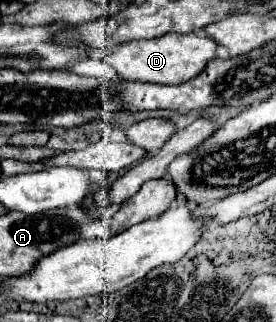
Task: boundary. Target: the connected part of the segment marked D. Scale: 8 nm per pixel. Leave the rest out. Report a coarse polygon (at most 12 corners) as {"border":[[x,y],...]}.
{"border":[[164,34],[106,54],[124,80],[182,84],[216,56],[212,38]]}

